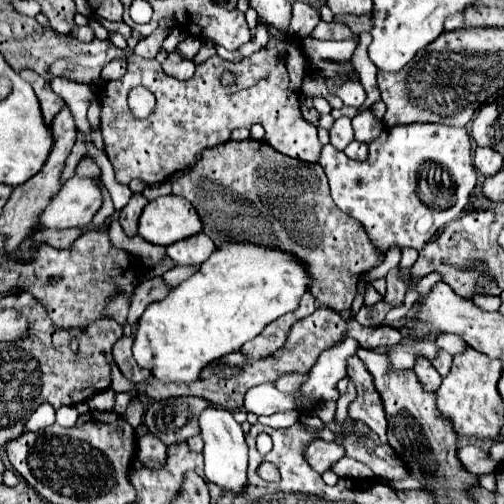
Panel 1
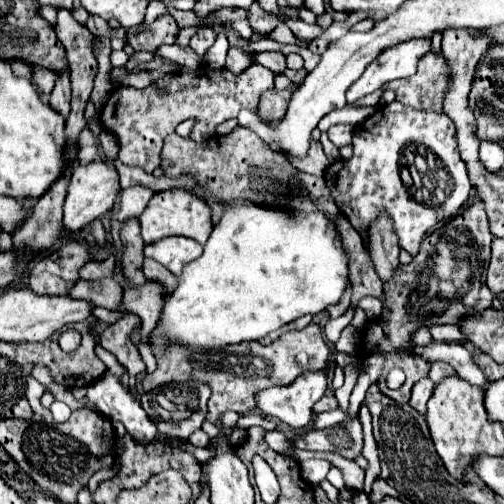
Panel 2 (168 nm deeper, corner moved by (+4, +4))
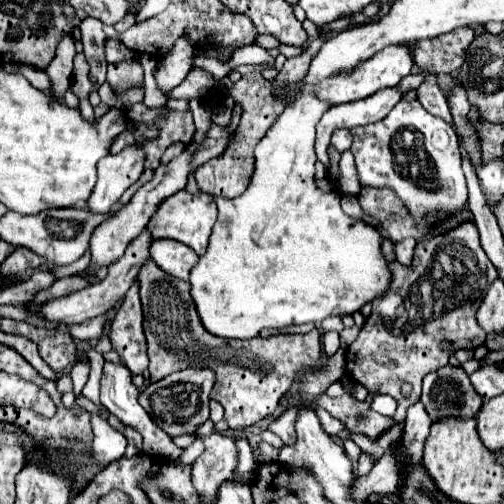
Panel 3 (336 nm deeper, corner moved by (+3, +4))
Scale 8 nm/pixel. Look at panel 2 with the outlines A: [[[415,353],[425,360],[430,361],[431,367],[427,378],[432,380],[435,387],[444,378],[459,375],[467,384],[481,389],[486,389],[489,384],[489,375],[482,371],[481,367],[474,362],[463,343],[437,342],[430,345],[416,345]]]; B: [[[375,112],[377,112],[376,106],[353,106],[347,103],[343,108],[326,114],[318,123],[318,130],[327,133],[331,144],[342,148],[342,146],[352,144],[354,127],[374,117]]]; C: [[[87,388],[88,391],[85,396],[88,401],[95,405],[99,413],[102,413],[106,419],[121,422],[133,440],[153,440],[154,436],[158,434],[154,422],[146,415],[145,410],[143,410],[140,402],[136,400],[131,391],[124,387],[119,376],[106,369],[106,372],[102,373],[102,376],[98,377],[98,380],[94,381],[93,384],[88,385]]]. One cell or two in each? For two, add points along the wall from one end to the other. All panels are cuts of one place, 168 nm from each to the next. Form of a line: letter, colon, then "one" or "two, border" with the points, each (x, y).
A: two, border (431, 363), (436, 360), (443, 360), (449, 363), (457, 374)
B: two, border (353, 127), (348, 123), (340, 123), (332, 125), (327, 132)
C: one

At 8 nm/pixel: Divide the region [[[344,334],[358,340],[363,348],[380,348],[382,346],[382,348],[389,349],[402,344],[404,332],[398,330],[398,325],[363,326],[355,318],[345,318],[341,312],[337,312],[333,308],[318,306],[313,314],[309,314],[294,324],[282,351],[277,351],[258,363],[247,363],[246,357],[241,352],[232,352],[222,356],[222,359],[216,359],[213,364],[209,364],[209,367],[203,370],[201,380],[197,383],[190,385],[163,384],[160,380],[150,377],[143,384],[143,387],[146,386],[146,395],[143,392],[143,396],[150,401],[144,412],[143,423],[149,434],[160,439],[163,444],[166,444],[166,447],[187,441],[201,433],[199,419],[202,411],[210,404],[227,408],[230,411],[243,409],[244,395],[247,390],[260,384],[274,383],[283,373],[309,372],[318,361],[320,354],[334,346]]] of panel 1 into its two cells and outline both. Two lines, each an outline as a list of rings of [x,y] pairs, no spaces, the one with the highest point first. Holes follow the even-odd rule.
[[[318,306],[313,314],[309,314],[302,320],[298,320],[297,324],[294,324],[282,351],[277,351],[272,356],[268,356],[268,358],[255,364],[247,363],[246,357],[241,352],[232,352],[222,356],[222,359],[216,359],[213,364],[209,364],[209,367],[203,370],[201,380],[190,385],[163,384],[160,380],[150,377],[143,384],[143,387],[146,386],[146,395],[143,392],[143,396],[148,401],[162,401],[174,397],[200,397],[211,405],[227,408],[230,411],[243,409],[244,395],[246,395],[247,390],[260,384],[274,383],[283,373],[309,372],[318,361],[320,354],[334,346],[344,334],[358,340],[363,348],[380,348],[382,346],[382,348],[389,349],[402,344],[404,332],[398,330],[398,325],[363,326],[355,318],[345,318],[341,312],[337,312],[333,308]]]
[[[190,396],[150,401],[143,423],[150,435],[156,436],[168,447],[201,433],[199,419],[209,405],[203,398]]]

